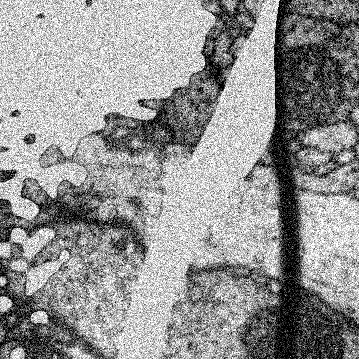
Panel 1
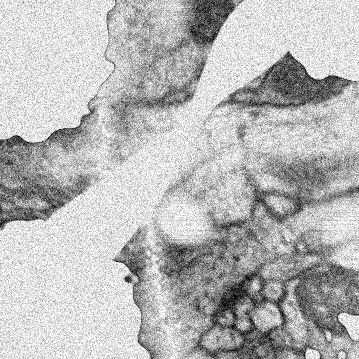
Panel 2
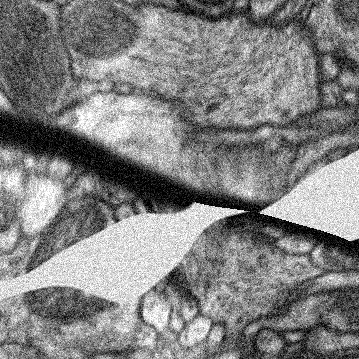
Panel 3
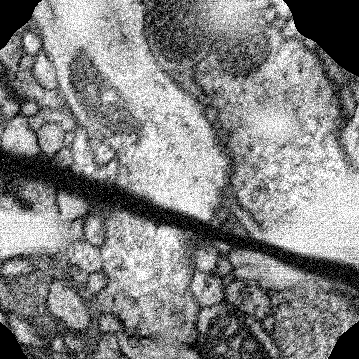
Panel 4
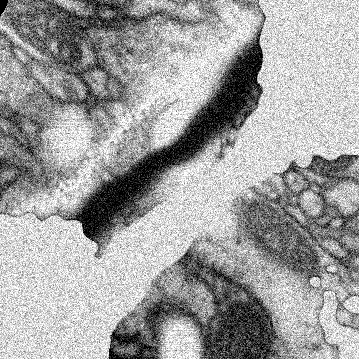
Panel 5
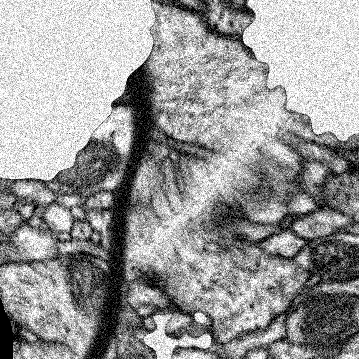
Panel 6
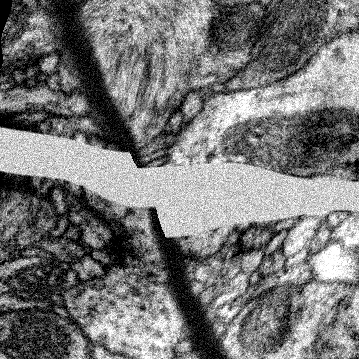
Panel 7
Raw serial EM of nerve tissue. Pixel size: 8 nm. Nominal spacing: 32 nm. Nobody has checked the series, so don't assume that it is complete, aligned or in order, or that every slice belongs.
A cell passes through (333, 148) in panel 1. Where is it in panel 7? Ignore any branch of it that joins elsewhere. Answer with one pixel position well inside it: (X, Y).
(330, 263)

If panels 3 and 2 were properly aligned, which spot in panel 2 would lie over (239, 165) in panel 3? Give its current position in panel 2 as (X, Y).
(63, 144)

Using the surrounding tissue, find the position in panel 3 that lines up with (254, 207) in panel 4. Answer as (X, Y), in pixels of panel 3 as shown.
(213, 123)

